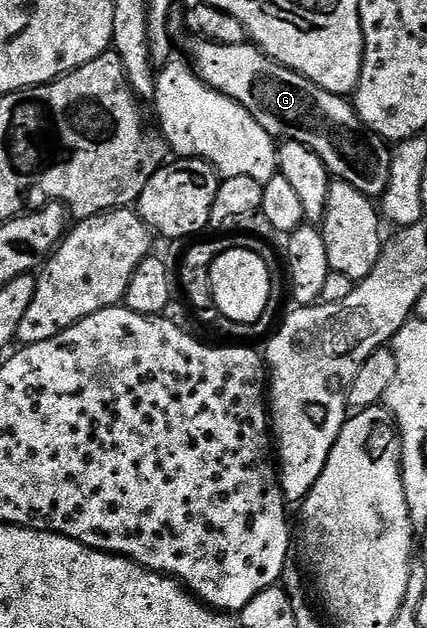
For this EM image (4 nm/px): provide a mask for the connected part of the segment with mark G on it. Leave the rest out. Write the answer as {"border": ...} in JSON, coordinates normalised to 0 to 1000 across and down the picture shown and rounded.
{"border":[[[452,64],[443,73],[438,92],[473,131],[504,140],[513,148],[529,150],[569,172],[578,172],[578,178],[588,178],[588,185],[597,185],[597,191],[616,197],[616,204],[639,221],[698,226],[728,236],[728,242],[738,242],[738,248],[756,255],[756,261],[770,269],[782,285],[822,293],[822,299],[841,299],[841,306],[850,306],[864,315],[883,318],[899,309],[916,287],[920,240],[913,228],[883,213],[871,213],[848,197],[815,154],[747,140],[677,105],[653,102],[642,92],[628,92],[607,75],[581,65],[560,70],[522,70],[487,64]]]}

